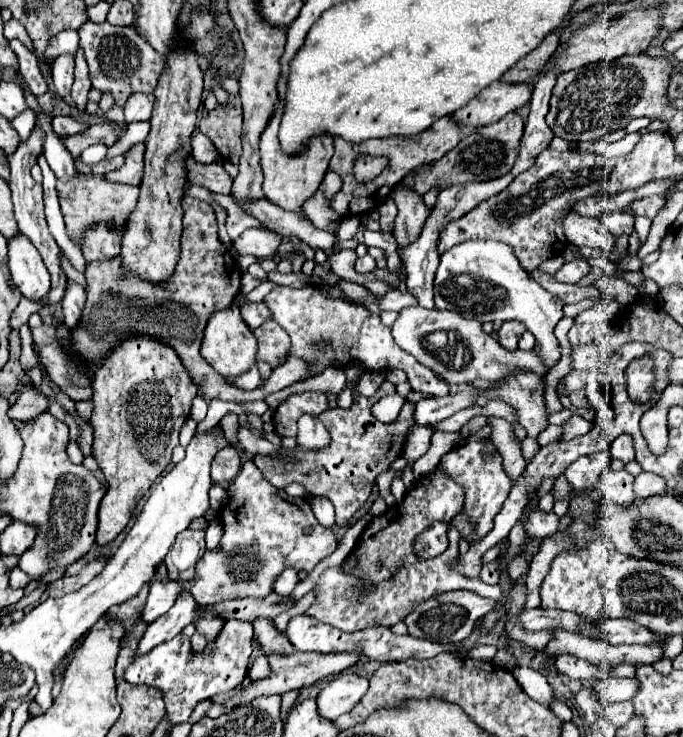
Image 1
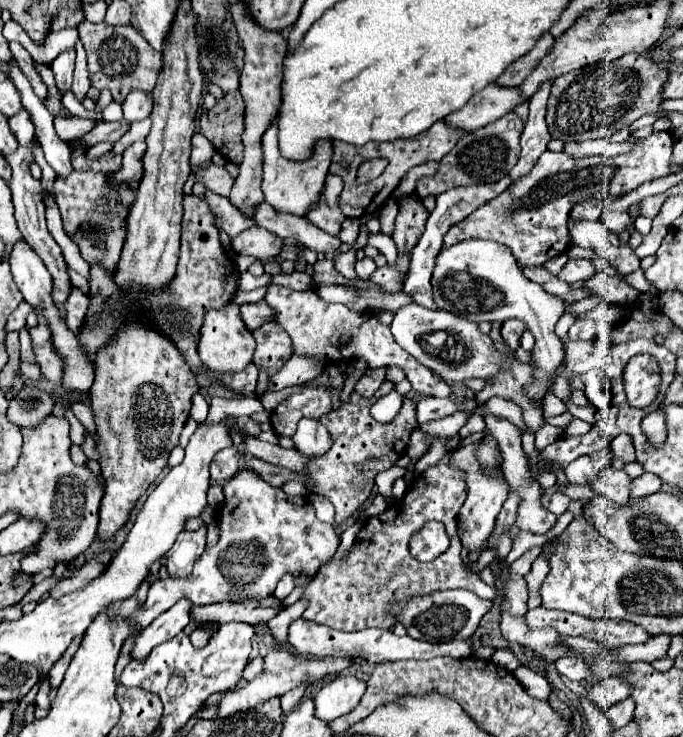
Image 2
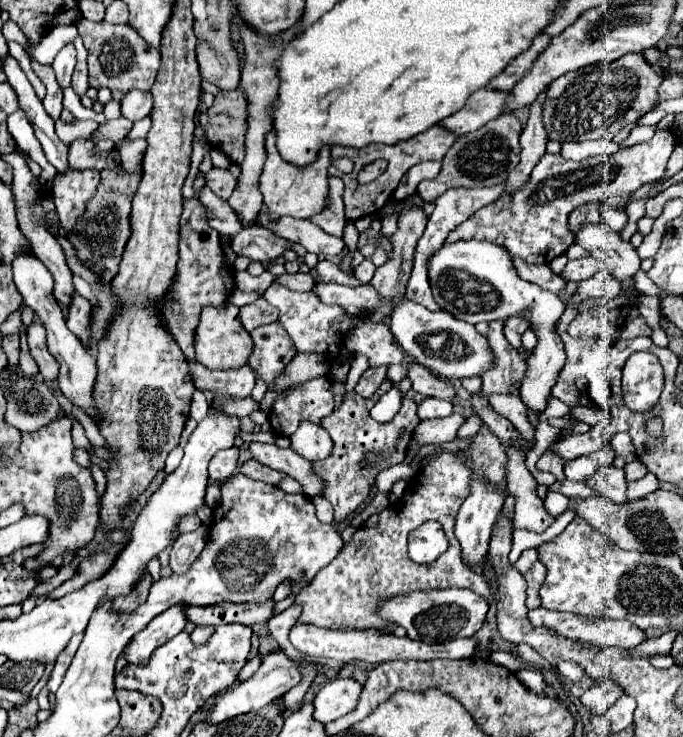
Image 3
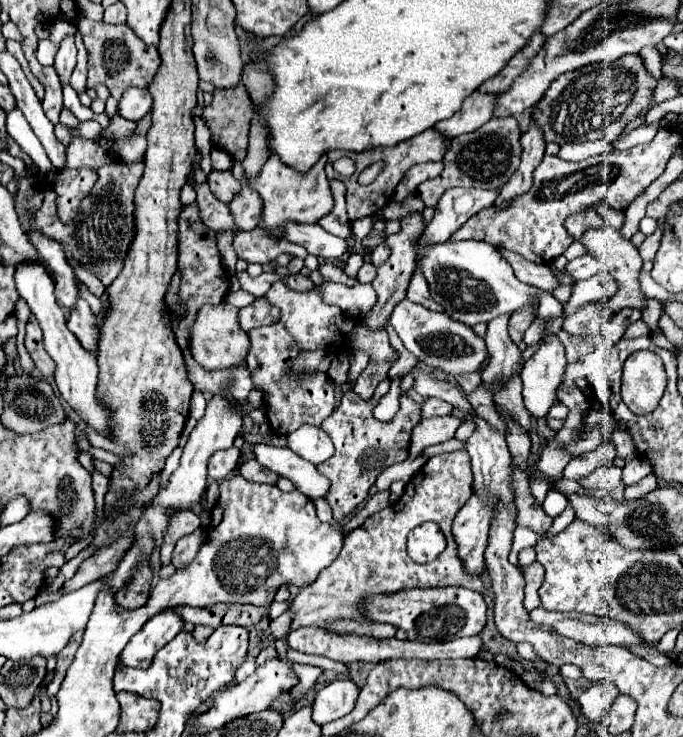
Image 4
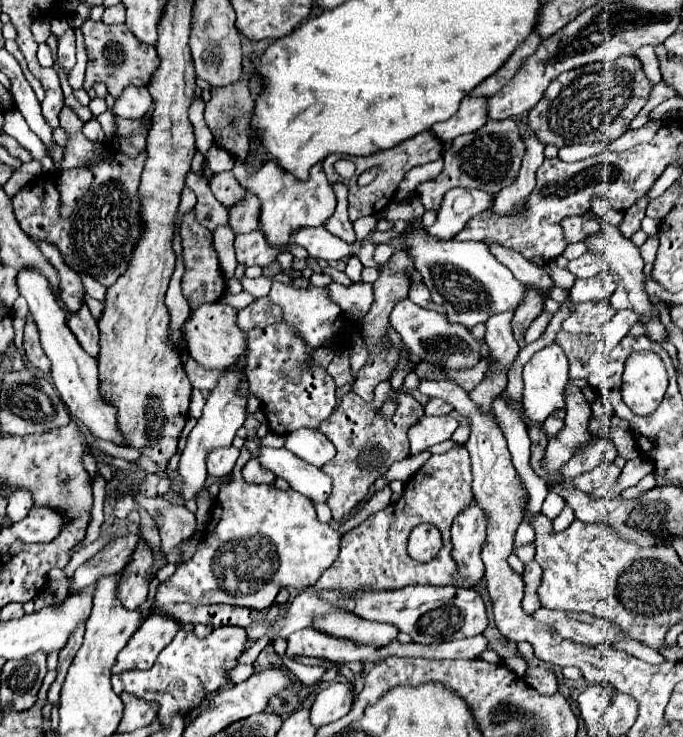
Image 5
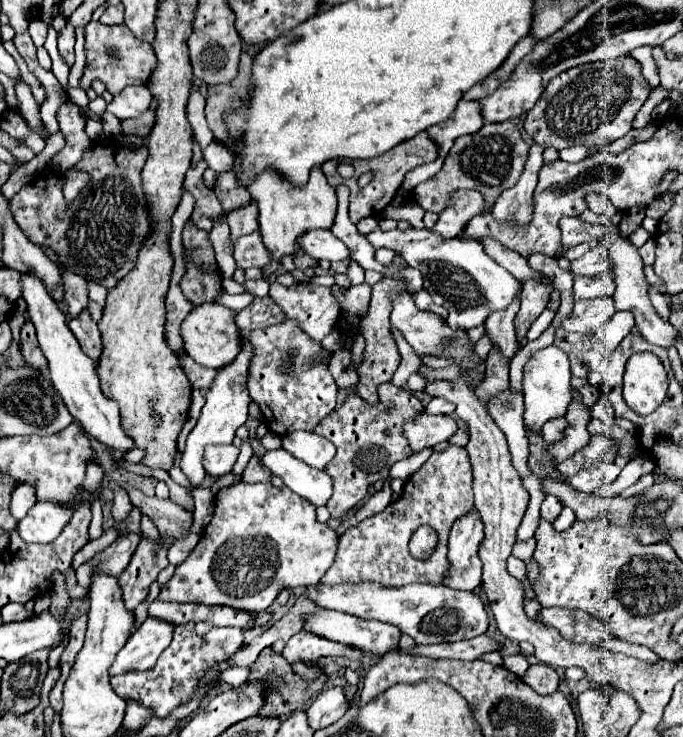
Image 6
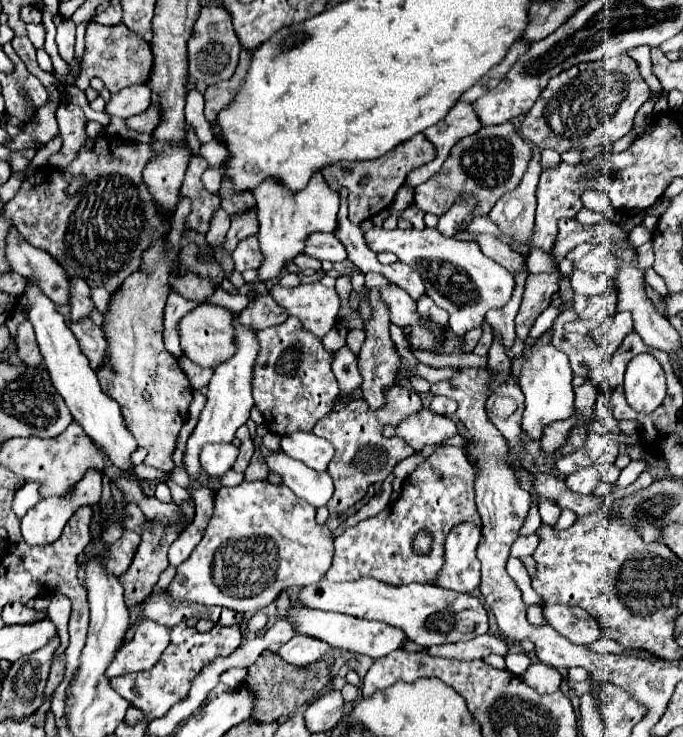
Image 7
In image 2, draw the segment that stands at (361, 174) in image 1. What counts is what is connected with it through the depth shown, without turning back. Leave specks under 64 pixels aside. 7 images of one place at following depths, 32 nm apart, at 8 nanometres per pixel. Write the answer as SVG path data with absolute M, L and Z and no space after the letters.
M376 158L376 160L366 160L366 162L362 162L360 166L362 166L362 168L358 168L358 182L372 182L374 178L378 178L378 176L384 172L386 160L380 160L380 158Z

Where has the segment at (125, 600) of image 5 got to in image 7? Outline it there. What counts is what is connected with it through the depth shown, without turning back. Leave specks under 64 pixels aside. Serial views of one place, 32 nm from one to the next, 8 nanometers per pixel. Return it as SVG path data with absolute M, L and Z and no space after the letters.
M152 520L150 526L144 530L142 542L138 546L138 552L134 556L132 566L128 568L126 574L120 576L120 584L124 586L124 602L126 602L126 606L136 606L136 604L144 602L152 594L152 588L158 582L160 574L168 568L168 556L166 556L168 548L180 536L182 530L184 530L184 524L180 528L178 526L164 526L162 520Z

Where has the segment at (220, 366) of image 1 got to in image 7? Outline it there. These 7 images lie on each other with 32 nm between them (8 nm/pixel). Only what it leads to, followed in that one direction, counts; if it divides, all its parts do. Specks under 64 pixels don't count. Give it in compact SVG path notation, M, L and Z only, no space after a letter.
M200 304L194 310L190 310L178 324L180 334L180 346L186 358L192 362L214 368L220 362L226 362L234 354L234 326L232 326L232 312L228 312L222 306L212 304Z

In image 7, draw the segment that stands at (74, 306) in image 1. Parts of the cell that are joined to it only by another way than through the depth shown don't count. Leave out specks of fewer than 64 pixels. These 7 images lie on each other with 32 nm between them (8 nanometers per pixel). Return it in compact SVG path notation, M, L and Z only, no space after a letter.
M90 318L72 322L70 330L74 332L82 354L90 360L92 370L98 372L100 368L104 368L108 364L108 342L104 332Z

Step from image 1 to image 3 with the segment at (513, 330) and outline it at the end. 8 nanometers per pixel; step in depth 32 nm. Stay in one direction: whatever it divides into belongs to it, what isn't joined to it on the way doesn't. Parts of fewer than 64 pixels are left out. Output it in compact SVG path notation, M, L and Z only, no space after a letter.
M512 316L506 320L506 338L514 348L522 348L520 338L526 332L526 328L528 328L528 320L524 320L522 316Z

